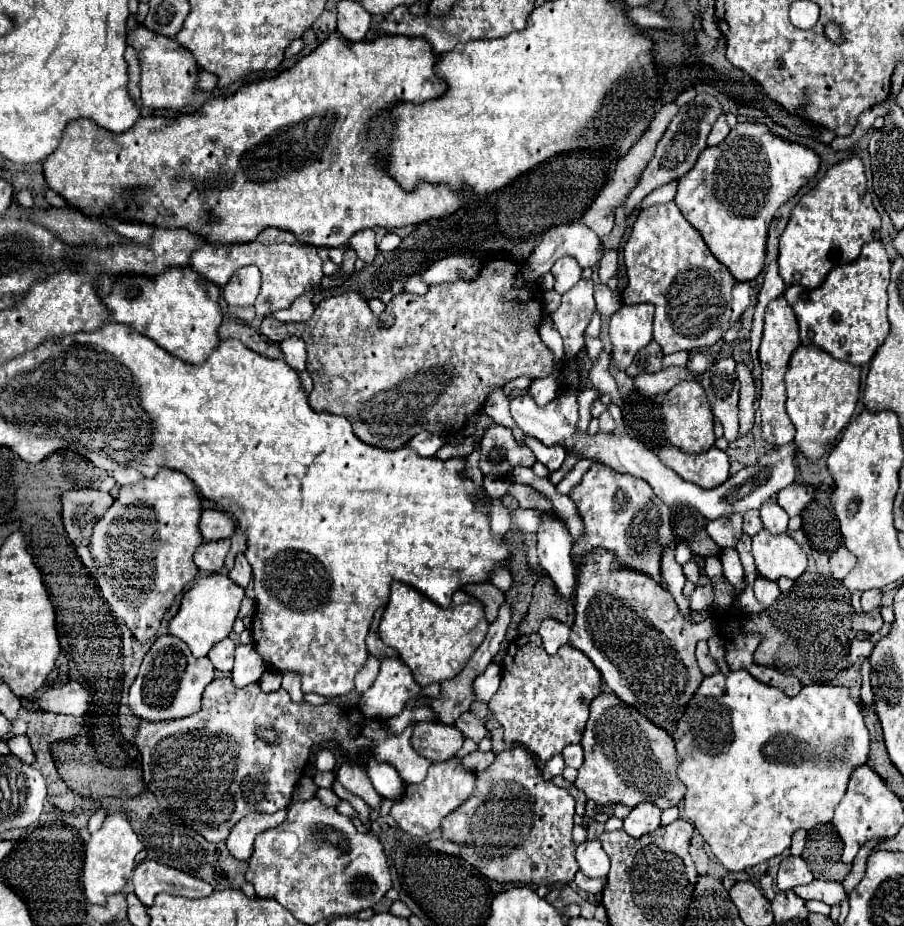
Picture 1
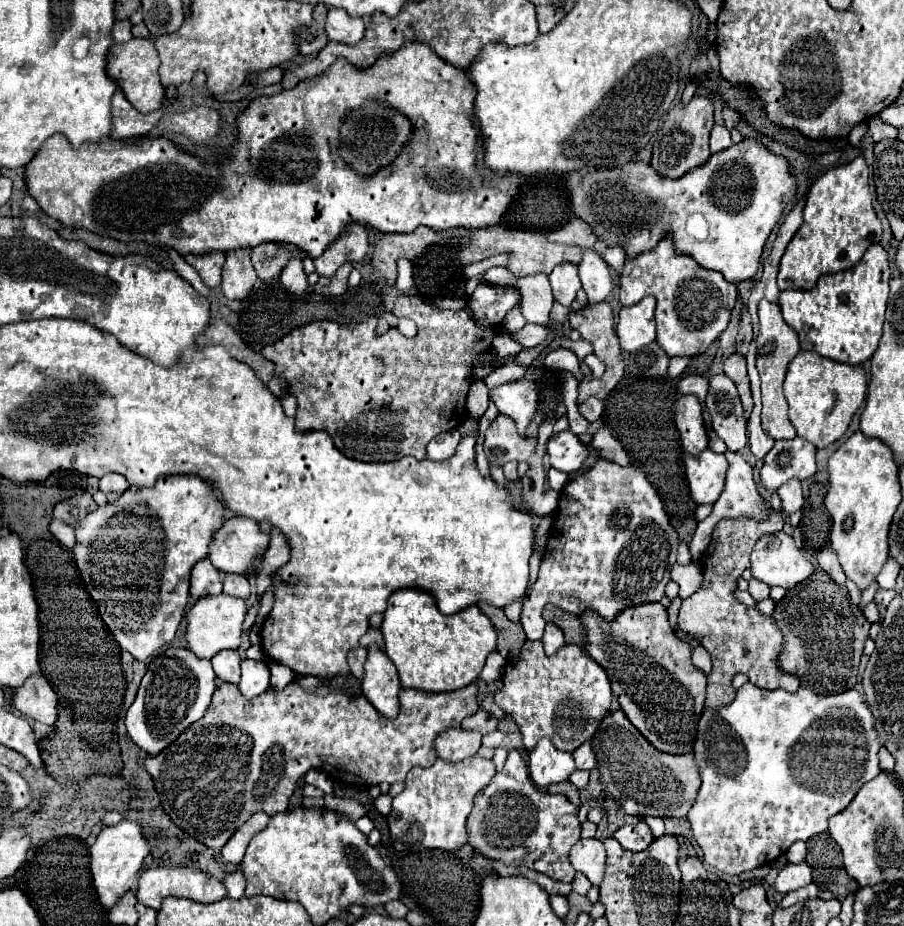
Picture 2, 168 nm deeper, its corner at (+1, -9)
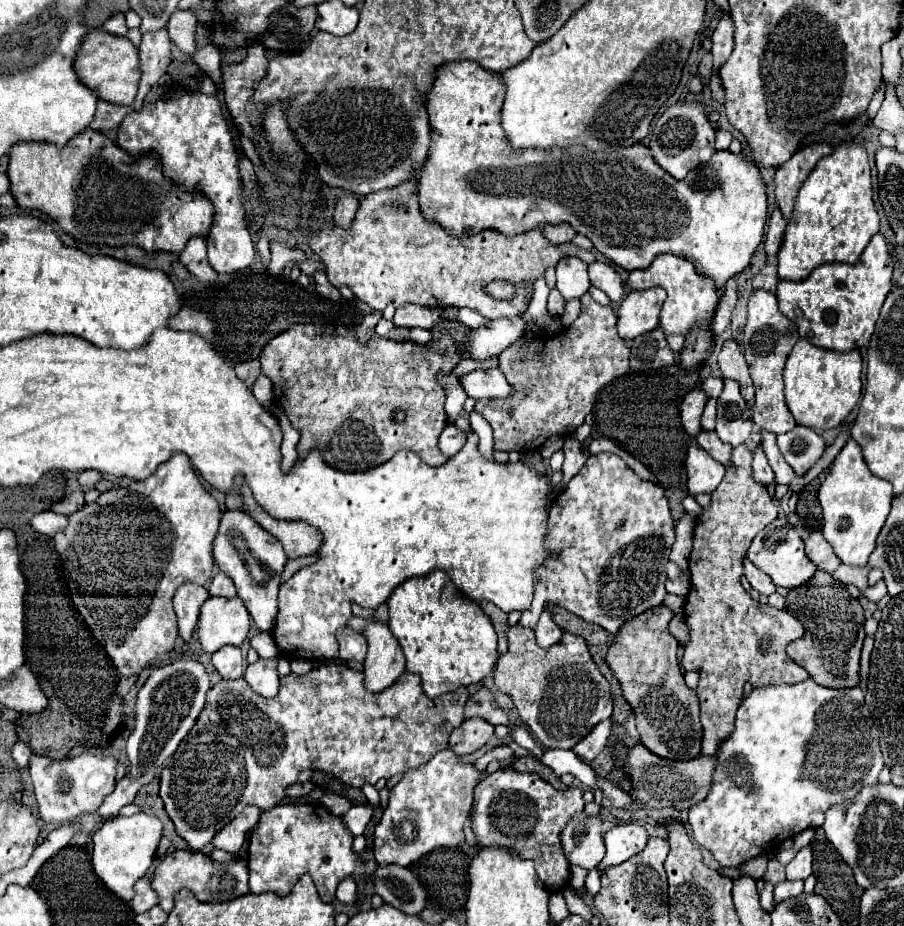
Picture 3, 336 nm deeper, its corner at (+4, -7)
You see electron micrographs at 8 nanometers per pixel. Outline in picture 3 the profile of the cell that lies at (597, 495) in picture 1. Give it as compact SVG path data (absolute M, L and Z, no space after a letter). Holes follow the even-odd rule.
M600 452L600 454L592 454L586 464L582 466L582 470L570 480L570 484L566 486L564 492L560 492L552 506L550 506L550 524L548 524L548 536L546 536L546 546L556 552L558 556L556 558L550 558L546 560L546 564L542 568L538 568L538 576L540 576L540 582L536 584L536 592L534 592L534 602L532 602L532 610L530 612L522 612L522 620L520 620L520 626L526 626L534 630L536 625L536 620L540 616L540 612L543 611L544 605L546 602L552 602L552 604L558 604L562 608L566 608L568 612L576 614L578 618L586 620L586 622L594 622L598 626L602 626L604 630L616 634L620 630L620 626L624 622L628 622L630 618L662 604L664 596L666 596L666 590L664 590L664 582L666 582L666 562L668 562L668 554L670 554L670 548L674 544L674 520L670 516L670 508L668 508L668 498L664 494L662 488L658 488L656 484L652 482L644 482L642 478L638 478L634 474L634 470L630 470L618 456L614 454L606 454L606 452Z

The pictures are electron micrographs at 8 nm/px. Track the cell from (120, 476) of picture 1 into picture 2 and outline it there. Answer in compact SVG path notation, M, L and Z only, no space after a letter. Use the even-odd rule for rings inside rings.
M105 474L99 480L99 490L103 492L123 492L129 488L129 482L123 474Z

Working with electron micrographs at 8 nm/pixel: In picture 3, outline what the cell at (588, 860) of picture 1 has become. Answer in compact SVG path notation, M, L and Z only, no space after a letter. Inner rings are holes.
M586 812L576 814L562 830L560 842L566 860L574 866L586 870L596 868L604 858L604 838L602 838L602 818L588 816Z

